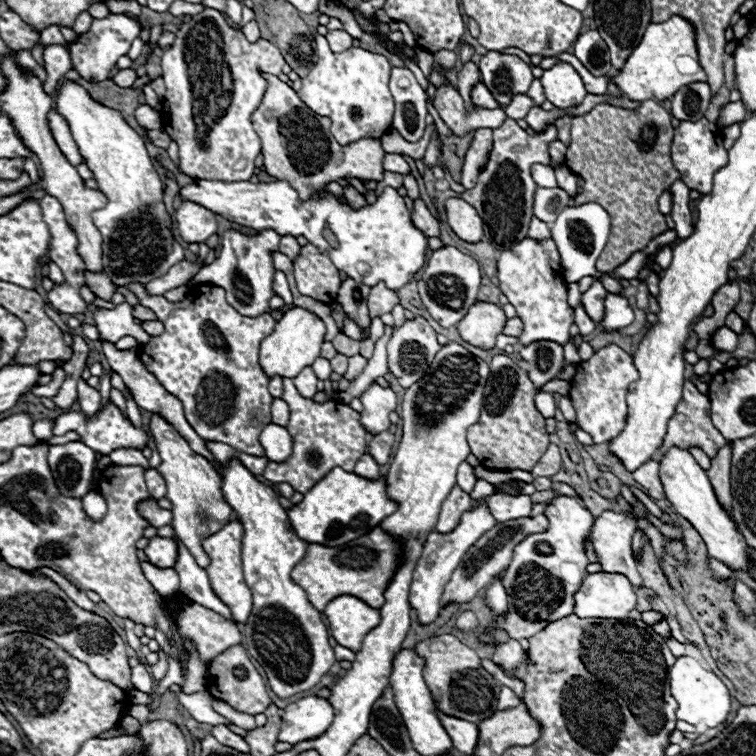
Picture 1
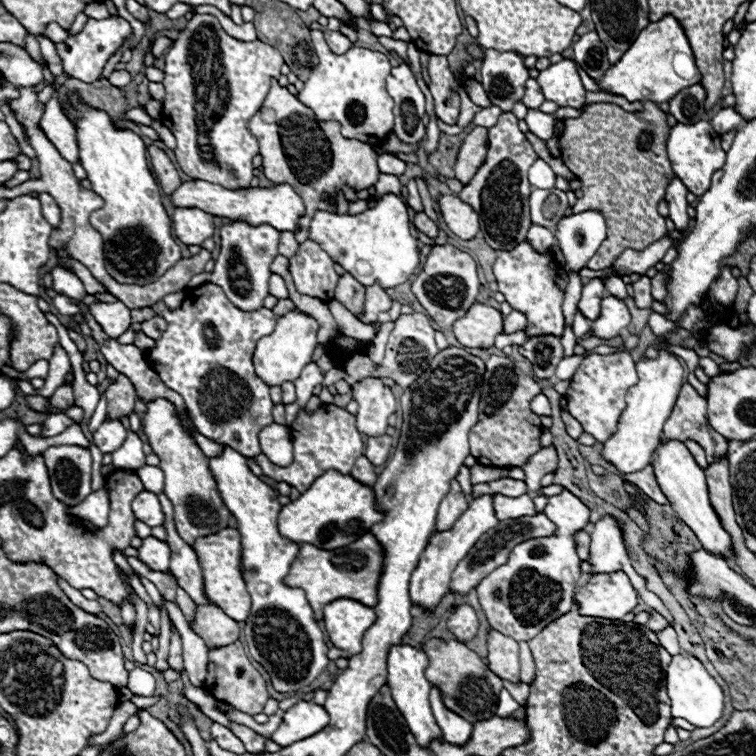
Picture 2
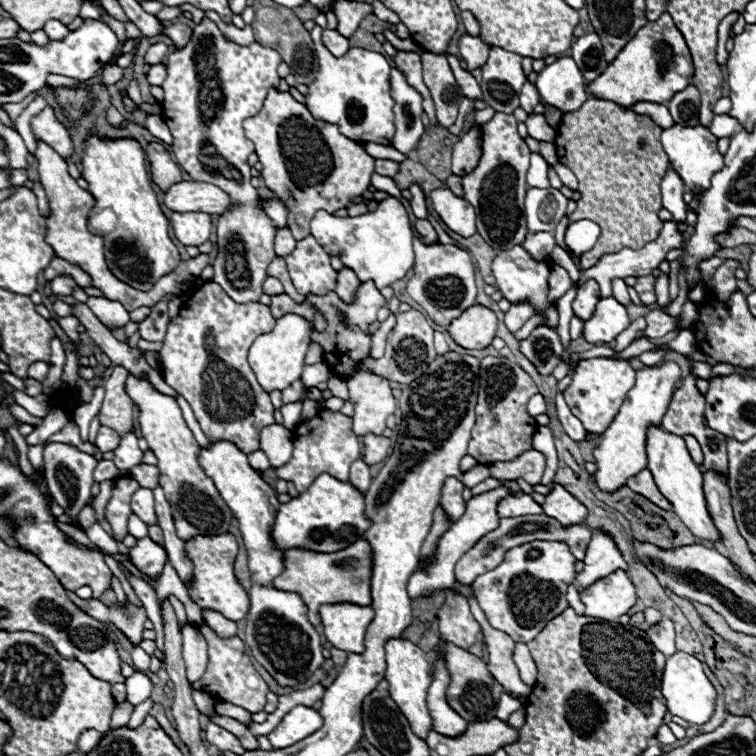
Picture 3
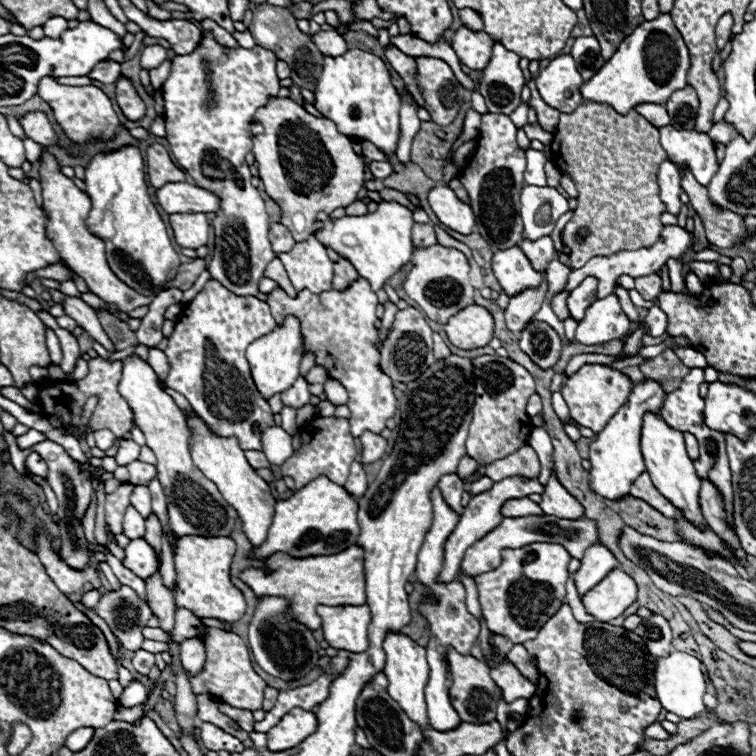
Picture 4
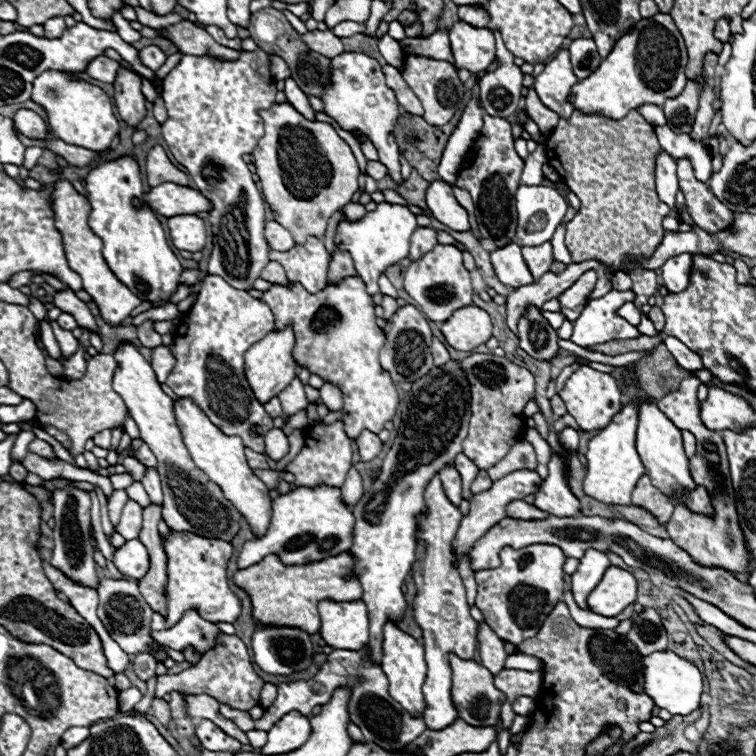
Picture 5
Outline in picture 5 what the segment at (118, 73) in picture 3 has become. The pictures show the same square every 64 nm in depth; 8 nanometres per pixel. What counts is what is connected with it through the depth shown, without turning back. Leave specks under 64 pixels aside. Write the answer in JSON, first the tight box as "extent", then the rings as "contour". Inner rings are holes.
{"extent":[86,56,120,84],"contour":[[[100,56],[100,58],[96,58],[96,62],[90,62],[90,64],[88,64],[86,74],[88,74],[90,78],[100,80],[100,82],[112,84],[114,78],[116,78],[116,74],[118,74],[118,68],[120,68],[118,62],[110,60],[110,58],[106,58],[106,56]]]}

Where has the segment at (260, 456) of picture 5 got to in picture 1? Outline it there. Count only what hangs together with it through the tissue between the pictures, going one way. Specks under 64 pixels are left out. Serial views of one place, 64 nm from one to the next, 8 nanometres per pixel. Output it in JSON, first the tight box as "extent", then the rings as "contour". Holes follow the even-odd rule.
{"extent":[264,378,368,494],"contour":[[[284,378],[284,394],[282,400],[290,406],[290,422],[286,430],[292,434],[294,450],[286,462],[270,462],[264,470],[264,478],[270,482],[288,482],[296,492],[306,494],[316,482],[320,482],[332,468],[340,466],[344,470],[354,470],[358,458],[368,450],[368,432],[364,430],[360,422],[360,412],[352,410],[348,404],[342,402],[314,402],[312,398],[300,396],[294,382],[290,378]]]}

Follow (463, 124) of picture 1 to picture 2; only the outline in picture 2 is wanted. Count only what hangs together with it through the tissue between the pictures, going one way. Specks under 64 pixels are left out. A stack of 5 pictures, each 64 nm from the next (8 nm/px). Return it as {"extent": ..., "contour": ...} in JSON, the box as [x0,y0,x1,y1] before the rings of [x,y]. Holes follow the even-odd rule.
{"extent":[430,54,502,128],"contour":[[[430,54],[430,92],[434,96],[436,116],[446,124],[456,124],[460,114],[460,96],[458,84],[450,72],[446,56],[432,56]],[[490,106],[490,108],[486,108],[486,110],[476,112],[476,116],[474,116],[474,120],[472,120],[472,122],[474,122],[474,126],[484,126],[484,128],[490,128],[490,126],[494,126],[494,124],[498,122],[500,114],[502,114],[502,110],[500,110],[500,108]]]}

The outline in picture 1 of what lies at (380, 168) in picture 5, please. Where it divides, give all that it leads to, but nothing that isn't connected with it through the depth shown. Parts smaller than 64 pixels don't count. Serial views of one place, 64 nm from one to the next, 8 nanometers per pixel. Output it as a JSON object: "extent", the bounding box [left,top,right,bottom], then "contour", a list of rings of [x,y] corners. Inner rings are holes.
{"extent":[384,154,410,174],"contour":[[[386,154],[386,158],[384,158],[384,170],[398,172],[398,174],[408,174],[410,166],[408,166],[408,162],[400,154]]]}

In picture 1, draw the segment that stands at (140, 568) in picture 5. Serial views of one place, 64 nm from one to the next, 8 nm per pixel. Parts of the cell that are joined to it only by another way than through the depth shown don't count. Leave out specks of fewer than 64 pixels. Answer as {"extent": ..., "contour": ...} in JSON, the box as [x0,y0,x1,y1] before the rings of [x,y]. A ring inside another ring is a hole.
{"extent":[144,538,178,568],"contour":[[[150,538],[148,540],[148,548],[144,550],[150,564],[158,566],[158,568],[172,568],[178,560],[178,550],[176,550],[176,542],[174,538]]]}

